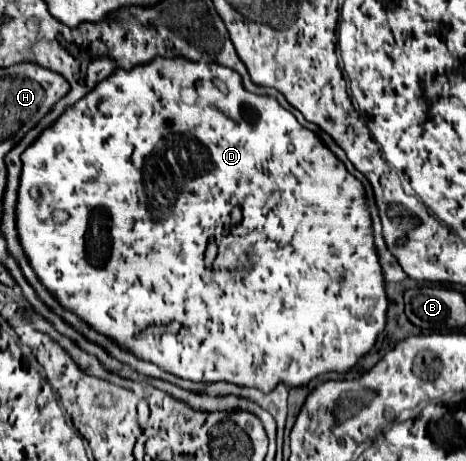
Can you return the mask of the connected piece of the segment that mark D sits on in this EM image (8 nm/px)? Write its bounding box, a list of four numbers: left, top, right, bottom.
[16,57,390,393]

